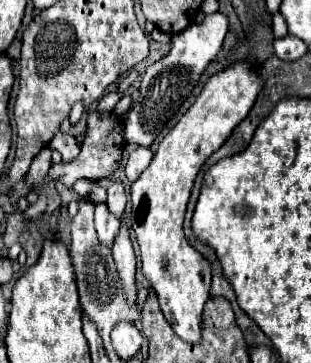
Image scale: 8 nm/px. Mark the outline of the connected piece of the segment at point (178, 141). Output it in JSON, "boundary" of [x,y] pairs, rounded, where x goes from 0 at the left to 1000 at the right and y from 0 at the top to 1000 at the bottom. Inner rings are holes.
{"boundary":[[[749,176],[743,187],[723,187],[717,198],[691,204],[653,242],[653,253],[633,264],[627,287],[595,309],[595,320],[563,342],[563,353],[524,380],[511,397],[511,413],[486,446],[486,457],[453,479],[441,501],[421,507],[421,556],[428,556],[428,639],[447,672],[453,694],[453,749],[498,799],[518,854],[531,865],[531,882],[556,898],[576,931],[640,948],[653,920],[653,854],[678,815],[678,733],[666,716],[646,711],[640,694],[608,683],[608,667],[588,650],[588,601],[595,573],[608,556],[608,534],[627,501],[633,474],[659,452],[659,441],[730,386],[730,375],[749,364],[749,353],[801,314],[826,259],[839,253],[839,215],[826,193],[814,193],[794,176]]]}

